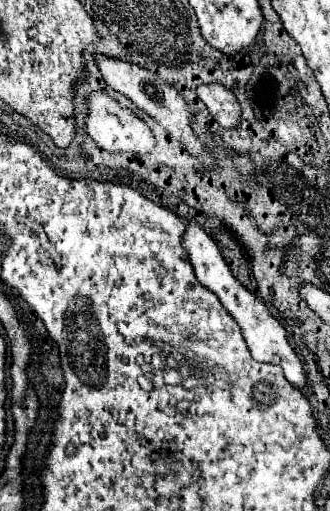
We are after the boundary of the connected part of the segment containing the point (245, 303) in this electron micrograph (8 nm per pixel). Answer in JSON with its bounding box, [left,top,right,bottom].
[185,223,307,395]

